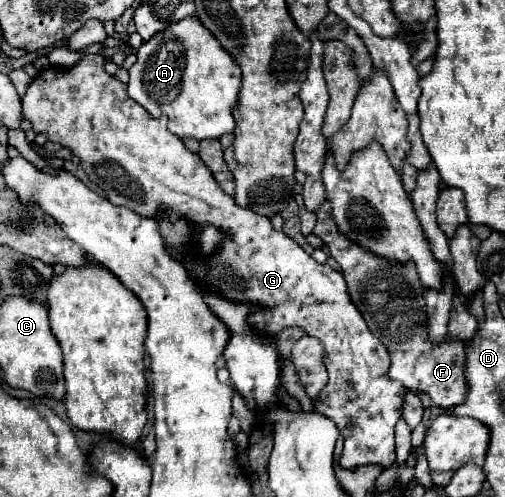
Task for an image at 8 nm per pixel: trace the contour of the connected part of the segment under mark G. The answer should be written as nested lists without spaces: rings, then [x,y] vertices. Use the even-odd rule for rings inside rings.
[[[83,54],[83,58],[71,68],[47,66],[39,70],[37,78],[29,84],[23,96],[23,116],[31,122],[35,134],[47,134],[47,140],[69,148],[81,158],[85,174],[101,190],[105,190],[109,202],[115,206],[125,206],[141,216],[155,218],[159,208],[165,208],[171,220],[183,216],[195,224],[209,222],[229,234],[223,248],[209,260],[185,262],[193,278],[207,284],[227,298],[261,302],[269,306],[269,314],[257,314],[257,322],[265,322],[273,334],[287,326],[301,326],[309,336],[319,338],[325,344],[325,364],[329,370],[329,384],[319,394],[321,402],[317,410],[331,418],[343,438],[345,448],[339,464],[343,468],[357,468],[361,464],[383,464],[395,462],[395,424],[401,418],[401,402],[405,388],[387,376],[389,370],[389,350],[371,334],[357,306],[347,294],[347,286],[341,272],[335,272],[327,264],[317,264],[295,240],[283,232],[273,230],[265,216],[259,216],[247,208],[235,204],[233,196],[227,196],[215,182],[211,170],[201,162],[201,158],[185,148],[181,138],[173,138],[167,130],[165,118],[153,118],[143,106],[133,102],[125,90],[125,84],[115,76],[105,72],[103,54]]]

